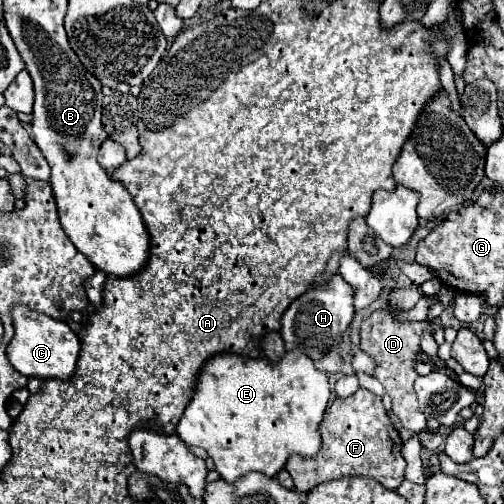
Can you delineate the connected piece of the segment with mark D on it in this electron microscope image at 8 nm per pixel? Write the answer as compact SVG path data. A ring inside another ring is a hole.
M385 307L379 309L375 313L371 313L359 331L361 337L361 351L365 351L373 361L375 361L375 371L373 377L387 389L391 401L393 401L393 413L399 417L401 425L411 429L411 431L425 431L425 415L419 411L417 407L417 395L413 391L413 383L417 379L415 373L415 363L417 363L417 355L421 353L419 347L419 337L423 333L423 329L427 327L425 321L421 323L401 323L399 319L401 309L397 307Z

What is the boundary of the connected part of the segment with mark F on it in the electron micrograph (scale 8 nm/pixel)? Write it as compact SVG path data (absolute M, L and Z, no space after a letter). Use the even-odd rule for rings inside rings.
M359 389L347 399L335 397L331 407L325 411L319 433L323 443L321 451L315 457L289 457L285 465L299 493L307 493L323 481L349 475L371 477L387 489L397 489L401 485L405 471L405 461L401 457L401 437L395 431L391 419L387 417L381 399L377 399L373 393Z

